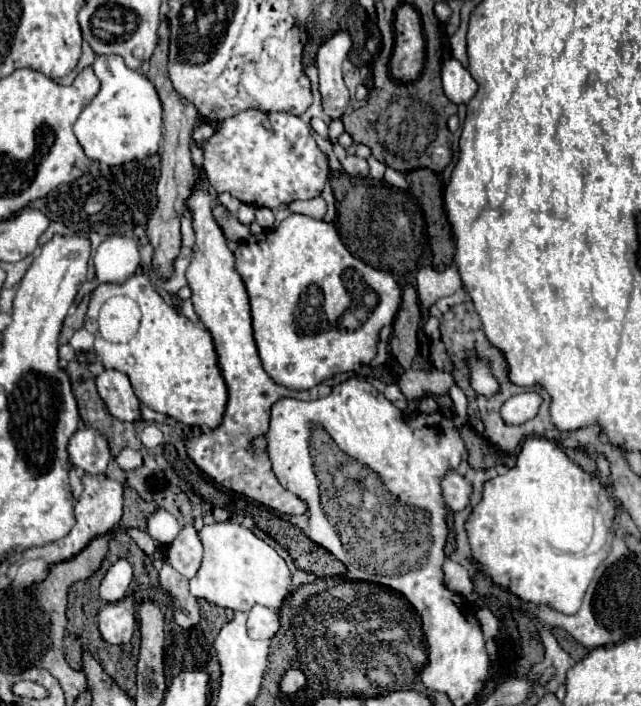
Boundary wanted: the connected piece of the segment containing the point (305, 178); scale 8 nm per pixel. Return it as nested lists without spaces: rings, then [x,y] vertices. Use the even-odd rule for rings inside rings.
[[[245,110],[239,116],[221,122],[217,132],[203,146],[203,156],[205,156],[207,180],[219,194],[229,192],[245,204],[265,206],[271,210],[281,204],[289,204],[293,200],[309,200],[321,196],[329,176],[329,160],[315,144],[309,126],[299,116],[287,112],[273,112],[265,116],[259,110]],[[265,118],[269,120],[269,128],[263,126]]]

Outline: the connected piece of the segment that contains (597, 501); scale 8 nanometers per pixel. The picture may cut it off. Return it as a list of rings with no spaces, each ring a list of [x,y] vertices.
[[[529,436],[517,454],[515,468],[505,476],[485,482],[483,500],[469,516],[467,534],[473,556],[487,566],[495,584],[509,588],[521,600],[547,604],[563,614],[575,614],[579,610],[597,566],[611,548],[613,520],[617,514],[609,480],[609,462],[603,456],[597,456],[597,470],[597,476],[587,474],[551,440]]]

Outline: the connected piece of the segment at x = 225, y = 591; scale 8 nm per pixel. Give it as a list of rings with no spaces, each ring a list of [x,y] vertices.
[[[233,522],[203,526],[199,538],[203,542],[205,556],[197,576],[191,578],[191,594],[195,598],[205,598],[207,602],[233,612],[249,612],[255,604],[281,610],[283,600],[293,592],[291,570],[269,544],[259,540],[251,530]]]

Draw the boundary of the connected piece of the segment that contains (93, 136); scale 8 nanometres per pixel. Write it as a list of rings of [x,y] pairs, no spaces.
[[[97,56],[93,70],[101,80],[99,94],[77,118],[73,132],[85,154],[107,166],[143,160],[159,150],[161,140],[161,100],[155,86],[139,72],[129,70],[121,56]]]

